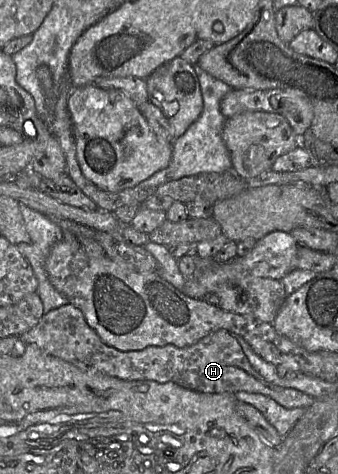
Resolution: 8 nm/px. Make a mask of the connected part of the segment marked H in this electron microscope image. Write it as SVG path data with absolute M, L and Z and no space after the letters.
M67 303L43 314L34 327L18 337L24 343L35 344L45 353L71 362L83 370L97 371L123 380L174 382L202 393L260 393L288 409L306 409L315 401L315 398L299 390L266 381L250 364L236 335L226 329L219 329L183 348L169 344L124 352L105 344L88 325L81 310Z

